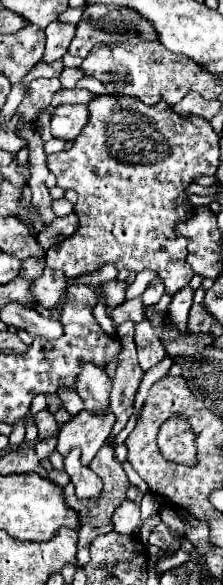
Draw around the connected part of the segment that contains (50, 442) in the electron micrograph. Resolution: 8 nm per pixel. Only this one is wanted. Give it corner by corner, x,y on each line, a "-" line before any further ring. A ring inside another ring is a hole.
51,436
47,440
41,440
37,446
35,446
35,452
39,458
49,458
49,454
53,452
53,448
57,446
57,436

